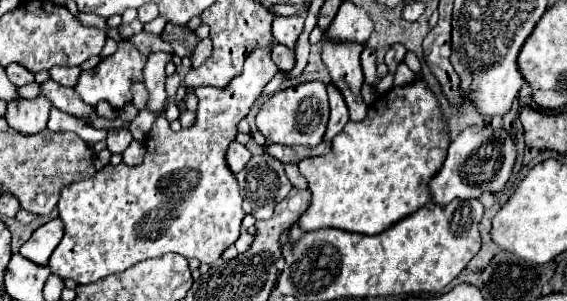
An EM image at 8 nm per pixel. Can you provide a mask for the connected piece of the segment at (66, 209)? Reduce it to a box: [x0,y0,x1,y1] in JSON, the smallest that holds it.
[50,49,278,285]

